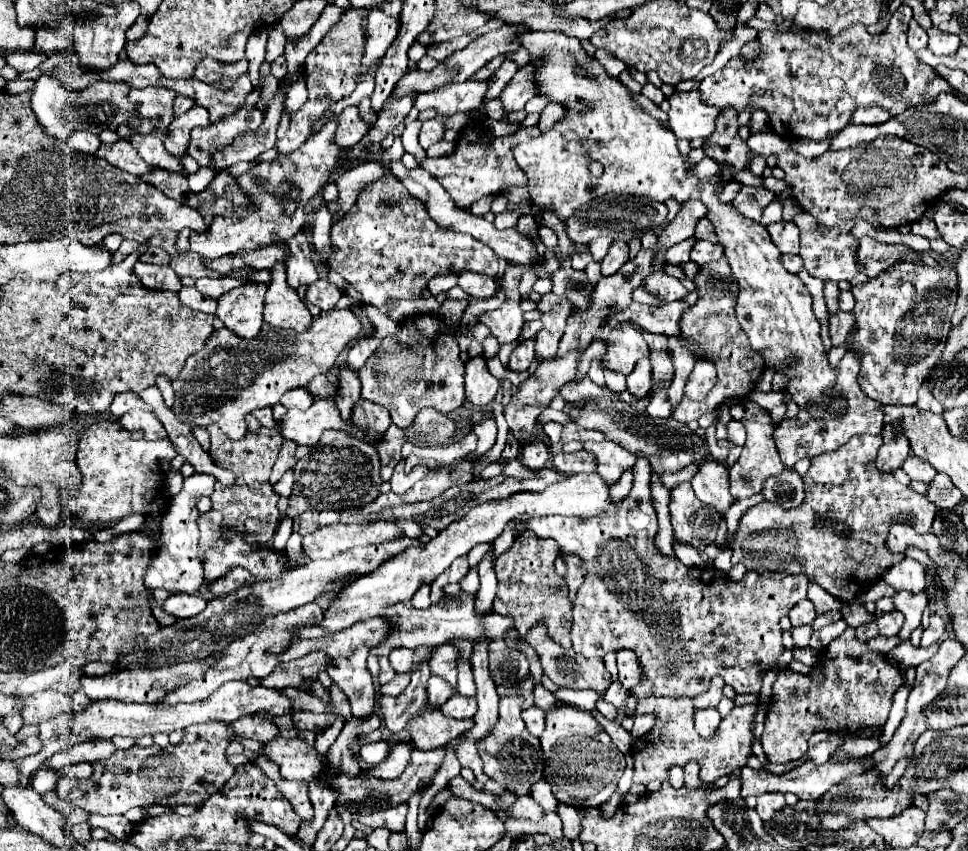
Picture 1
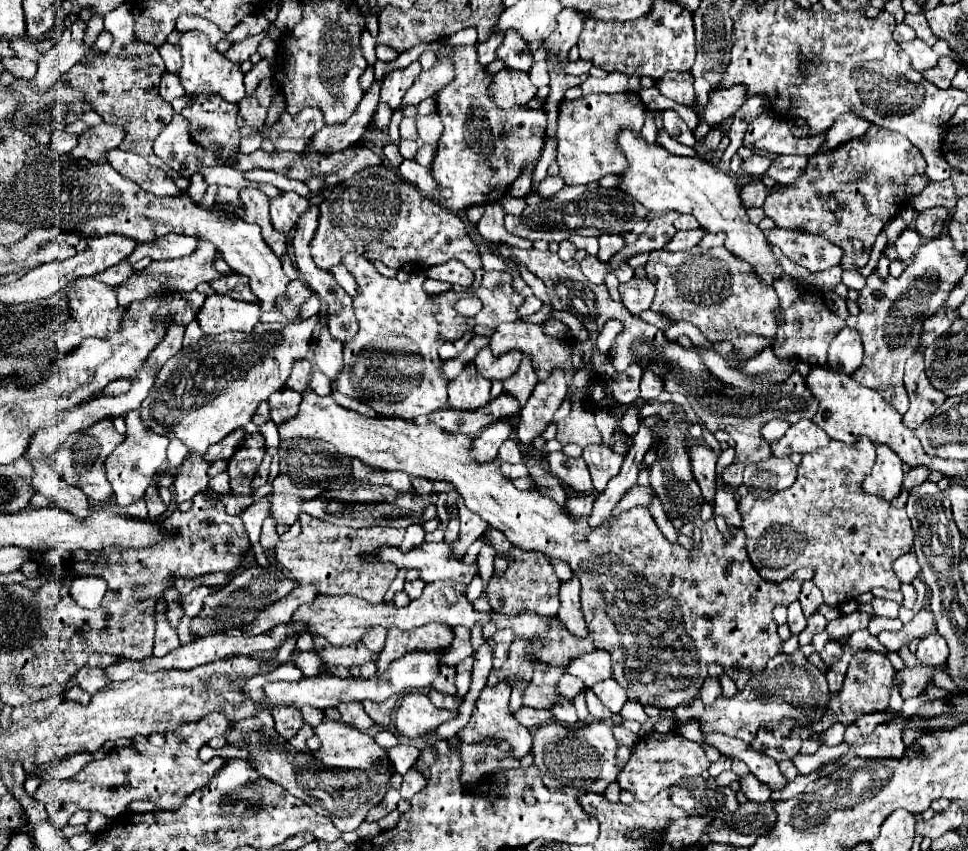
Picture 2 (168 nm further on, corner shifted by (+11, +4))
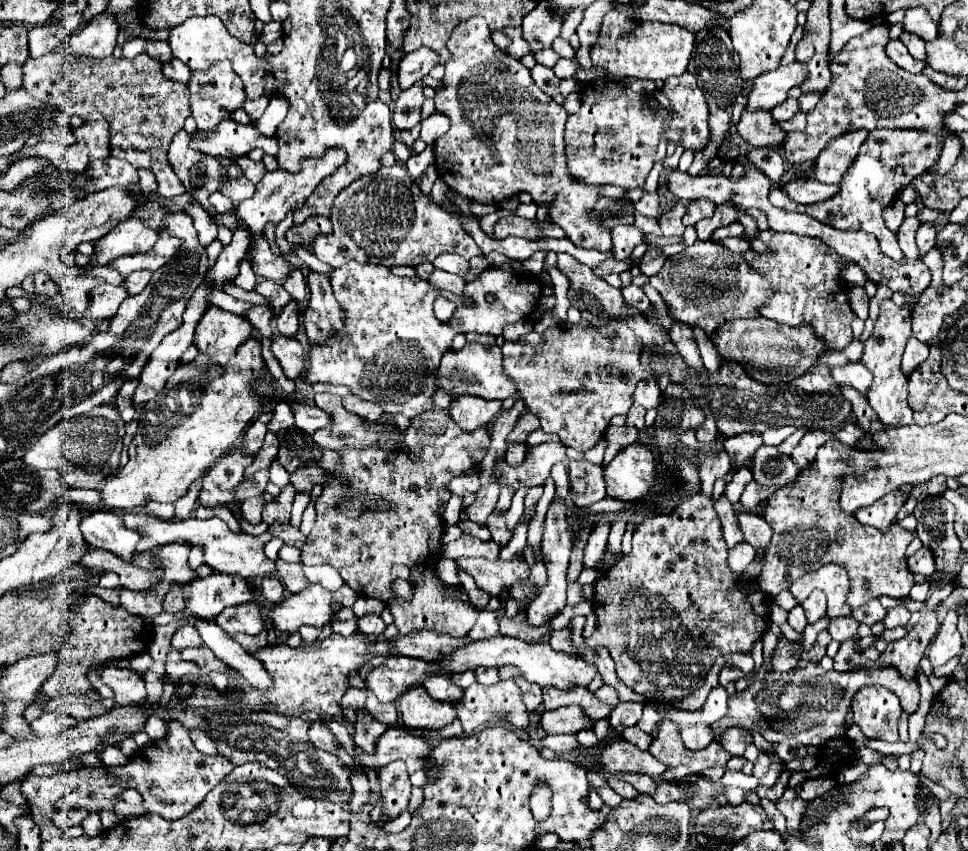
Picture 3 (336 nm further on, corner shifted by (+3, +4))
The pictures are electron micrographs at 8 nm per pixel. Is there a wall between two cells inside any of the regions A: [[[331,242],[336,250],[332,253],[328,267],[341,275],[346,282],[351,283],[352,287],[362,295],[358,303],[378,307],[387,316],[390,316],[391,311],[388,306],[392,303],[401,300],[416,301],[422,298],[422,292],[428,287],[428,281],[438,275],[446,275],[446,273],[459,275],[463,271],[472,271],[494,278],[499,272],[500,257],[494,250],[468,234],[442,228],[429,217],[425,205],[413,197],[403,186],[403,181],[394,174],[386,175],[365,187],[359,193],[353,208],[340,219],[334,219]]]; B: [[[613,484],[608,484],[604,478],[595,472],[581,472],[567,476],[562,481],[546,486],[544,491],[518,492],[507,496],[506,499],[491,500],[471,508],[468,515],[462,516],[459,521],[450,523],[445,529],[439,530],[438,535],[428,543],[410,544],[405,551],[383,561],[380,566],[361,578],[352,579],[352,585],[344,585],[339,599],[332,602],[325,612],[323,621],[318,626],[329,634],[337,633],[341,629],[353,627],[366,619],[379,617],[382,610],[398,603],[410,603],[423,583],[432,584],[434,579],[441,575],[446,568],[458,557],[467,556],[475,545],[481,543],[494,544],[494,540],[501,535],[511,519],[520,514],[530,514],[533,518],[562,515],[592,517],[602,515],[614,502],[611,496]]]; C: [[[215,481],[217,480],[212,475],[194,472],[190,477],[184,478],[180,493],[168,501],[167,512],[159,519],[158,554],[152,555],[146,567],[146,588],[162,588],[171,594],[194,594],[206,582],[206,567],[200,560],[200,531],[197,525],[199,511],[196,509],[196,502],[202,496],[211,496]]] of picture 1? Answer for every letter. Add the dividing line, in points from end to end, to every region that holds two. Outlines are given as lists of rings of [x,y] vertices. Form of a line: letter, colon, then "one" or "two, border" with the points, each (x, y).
A: one
B: one
C: one

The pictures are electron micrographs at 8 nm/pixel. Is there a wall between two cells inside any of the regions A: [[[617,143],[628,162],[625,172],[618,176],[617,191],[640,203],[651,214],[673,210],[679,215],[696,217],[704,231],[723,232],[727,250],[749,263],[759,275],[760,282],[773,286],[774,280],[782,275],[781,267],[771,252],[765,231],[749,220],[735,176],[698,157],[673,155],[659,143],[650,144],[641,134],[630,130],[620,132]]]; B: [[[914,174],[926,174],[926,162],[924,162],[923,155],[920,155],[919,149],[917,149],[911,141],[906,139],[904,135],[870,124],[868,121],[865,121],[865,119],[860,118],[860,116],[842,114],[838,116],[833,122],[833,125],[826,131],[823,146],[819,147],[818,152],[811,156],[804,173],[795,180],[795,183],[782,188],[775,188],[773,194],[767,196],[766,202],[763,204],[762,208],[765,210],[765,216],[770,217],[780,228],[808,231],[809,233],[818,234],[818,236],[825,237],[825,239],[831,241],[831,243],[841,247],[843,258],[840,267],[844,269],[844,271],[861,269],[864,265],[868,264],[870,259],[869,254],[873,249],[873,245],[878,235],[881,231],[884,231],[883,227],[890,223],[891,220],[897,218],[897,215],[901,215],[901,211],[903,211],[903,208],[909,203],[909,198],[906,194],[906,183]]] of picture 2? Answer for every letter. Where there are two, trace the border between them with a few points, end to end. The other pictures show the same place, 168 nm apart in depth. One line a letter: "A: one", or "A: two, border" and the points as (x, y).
A: one
B: two, border (870, 124), (860, 136), (852, 138), (832, 150), (817, 153)

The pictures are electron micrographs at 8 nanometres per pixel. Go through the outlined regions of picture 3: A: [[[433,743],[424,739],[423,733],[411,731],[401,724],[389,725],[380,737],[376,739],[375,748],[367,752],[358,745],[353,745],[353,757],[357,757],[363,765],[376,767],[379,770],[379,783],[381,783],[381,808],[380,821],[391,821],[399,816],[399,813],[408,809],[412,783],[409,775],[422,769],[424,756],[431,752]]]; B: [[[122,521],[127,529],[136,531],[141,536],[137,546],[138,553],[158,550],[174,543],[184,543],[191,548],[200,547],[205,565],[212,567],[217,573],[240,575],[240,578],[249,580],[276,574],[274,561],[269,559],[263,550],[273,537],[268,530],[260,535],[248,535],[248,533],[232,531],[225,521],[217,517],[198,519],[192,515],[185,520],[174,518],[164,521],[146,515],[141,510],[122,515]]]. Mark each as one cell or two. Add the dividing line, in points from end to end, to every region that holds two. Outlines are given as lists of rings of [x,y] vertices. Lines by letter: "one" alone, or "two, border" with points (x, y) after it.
A: two, border (378, 769), (389, 762), (401, 761), (408, 775)
B: one

